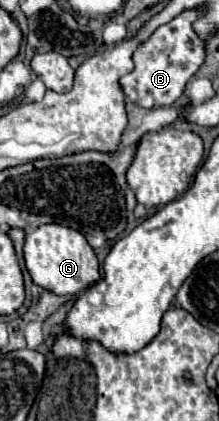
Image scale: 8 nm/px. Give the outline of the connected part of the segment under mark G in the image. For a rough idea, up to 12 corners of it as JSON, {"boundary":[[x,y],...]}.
{"boundary":[[43,224],[25,238],[31,280],[79,294],[99,280],[85,236]]}

